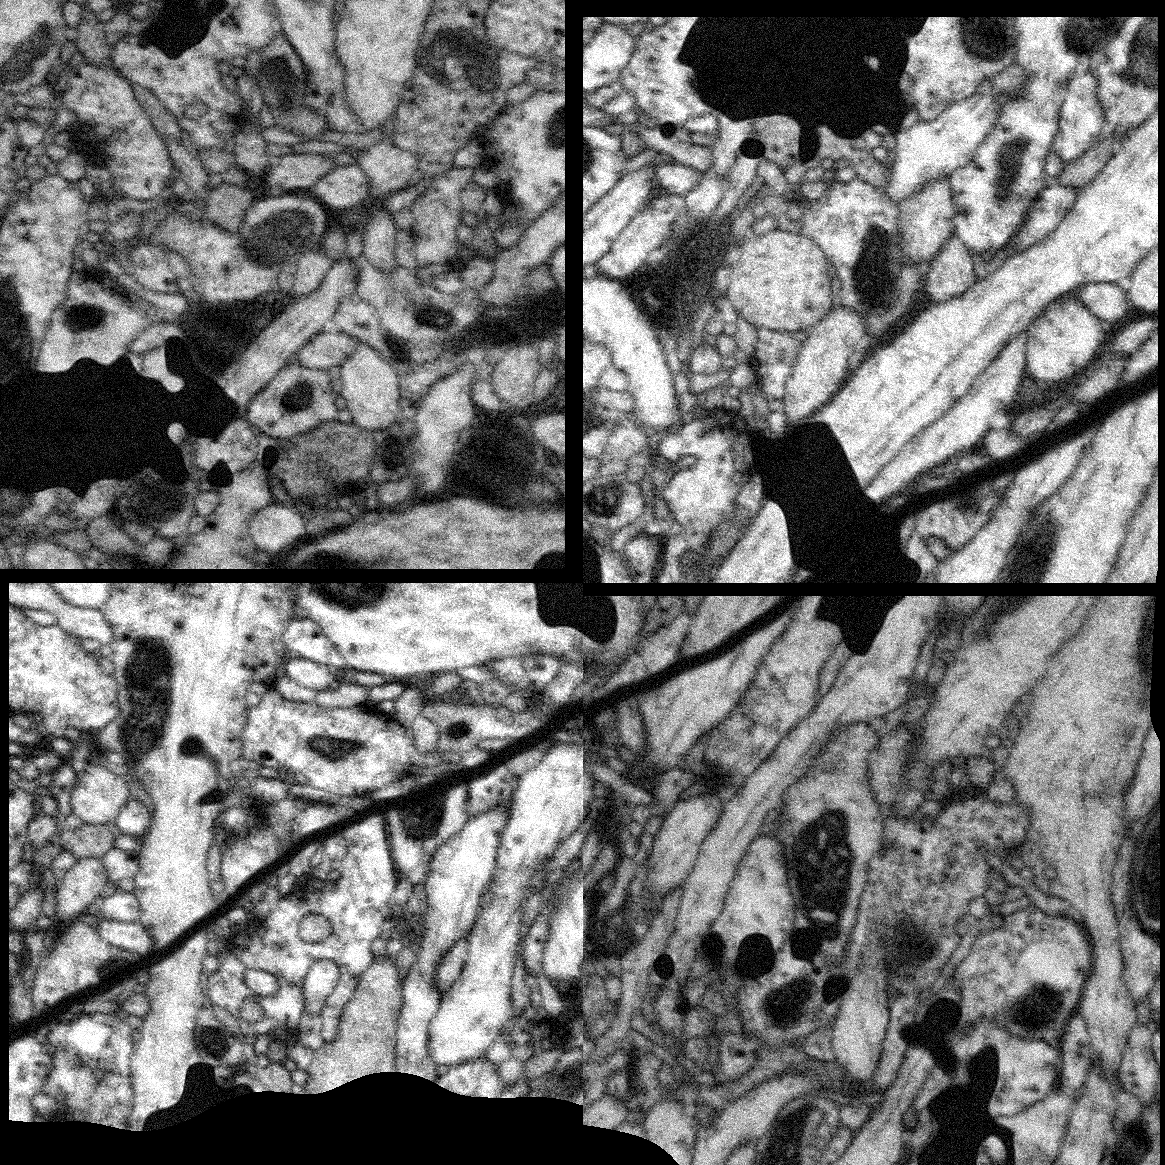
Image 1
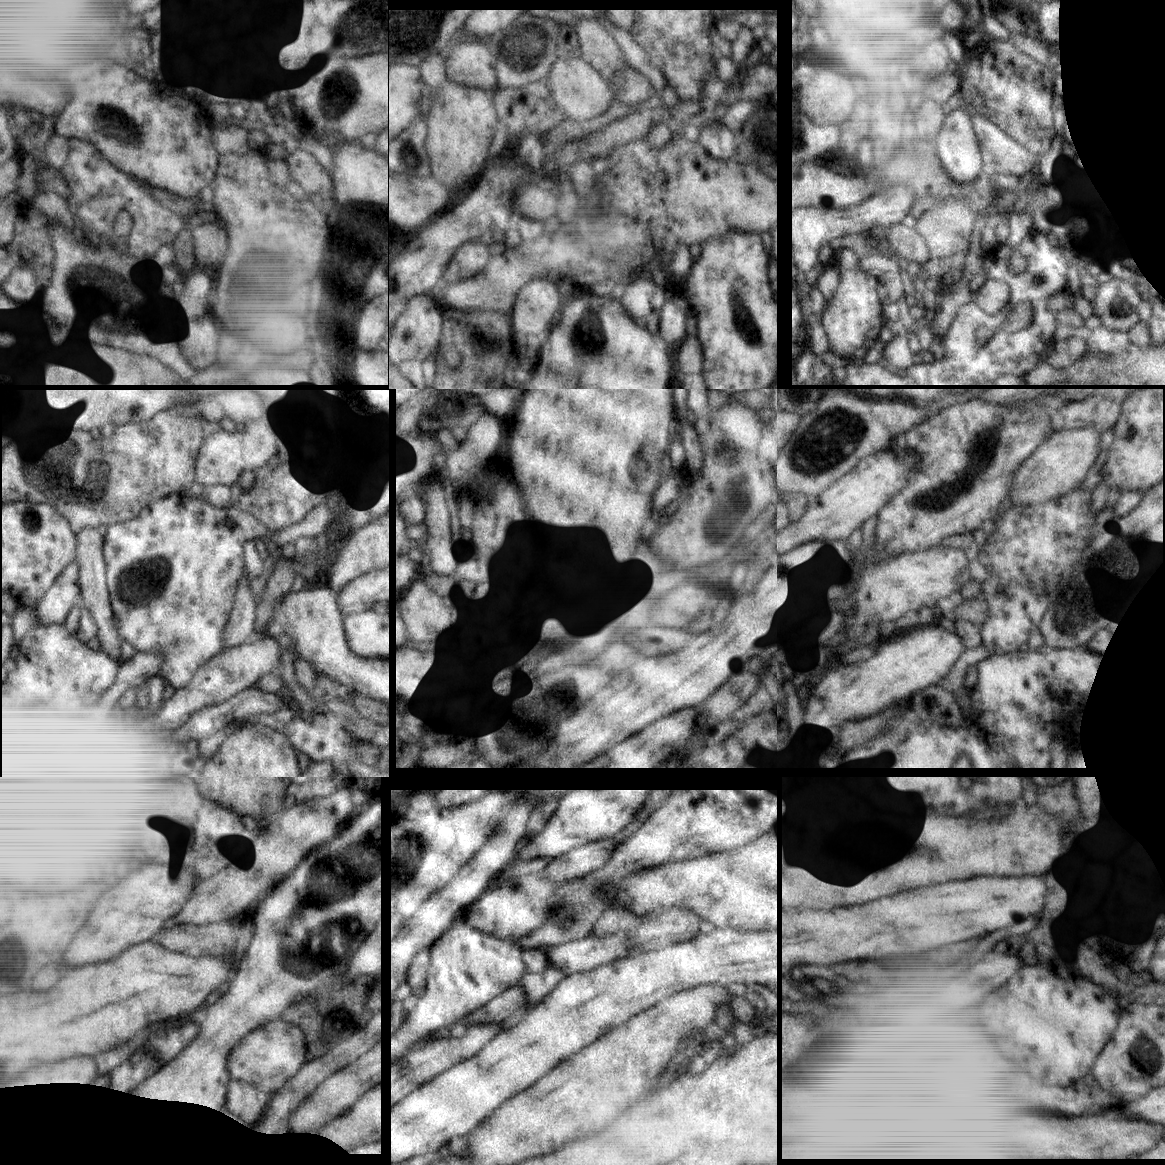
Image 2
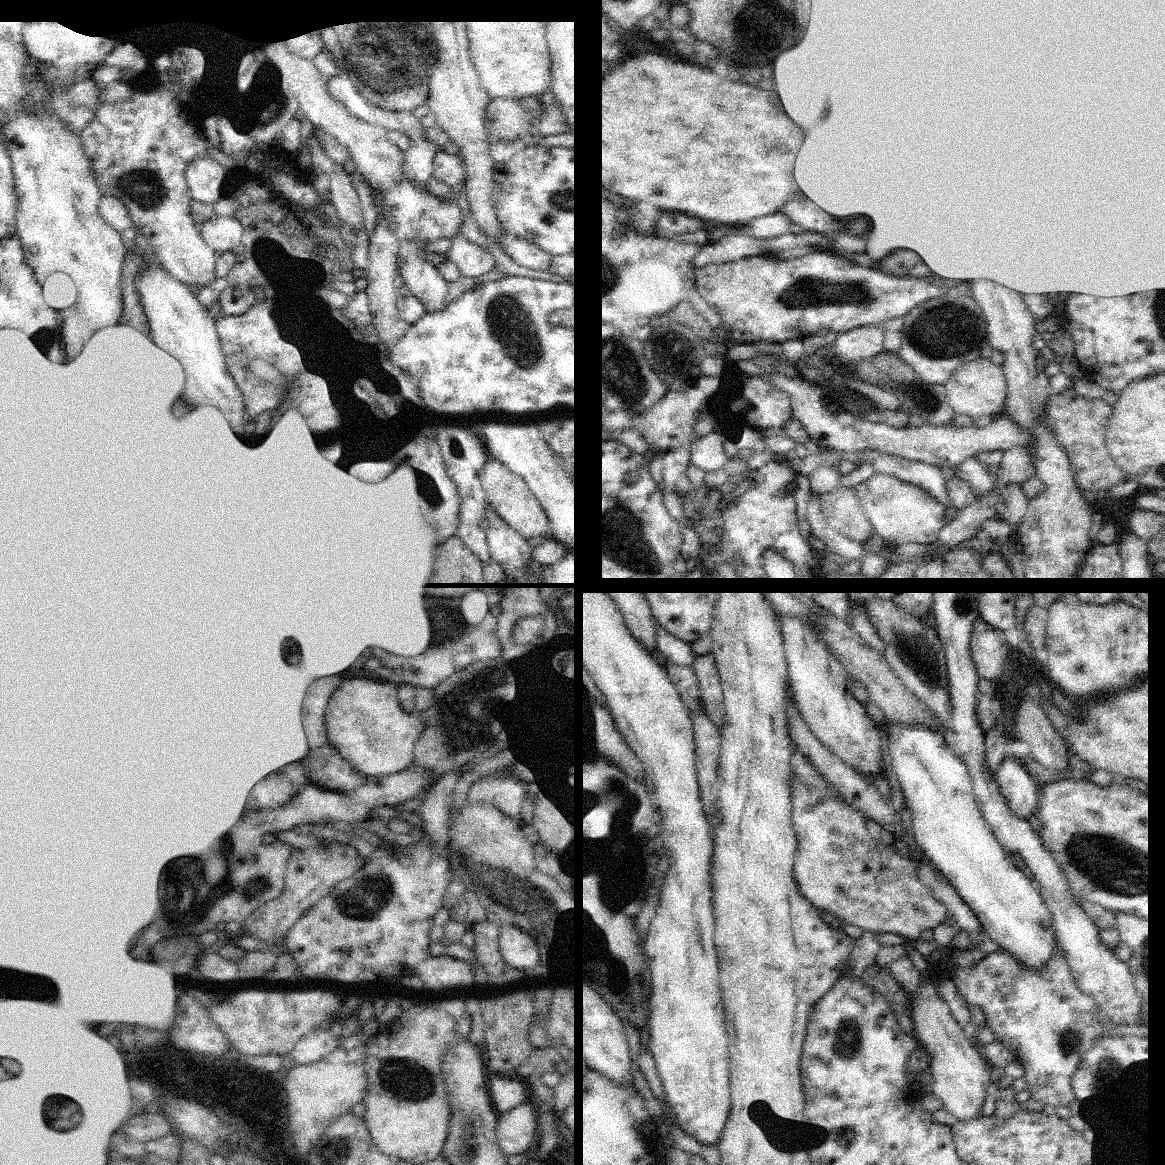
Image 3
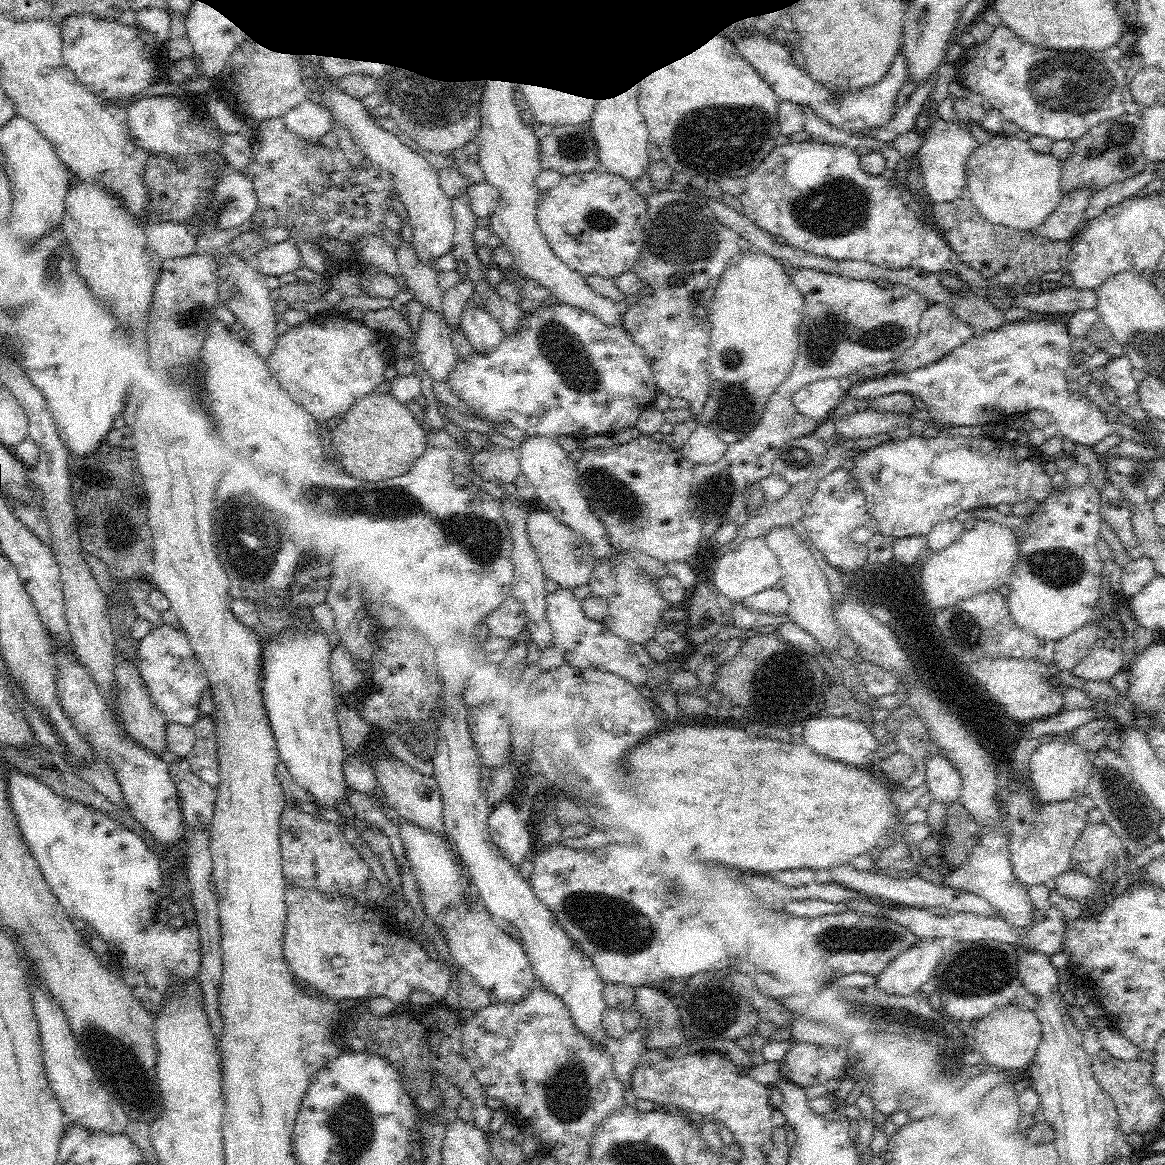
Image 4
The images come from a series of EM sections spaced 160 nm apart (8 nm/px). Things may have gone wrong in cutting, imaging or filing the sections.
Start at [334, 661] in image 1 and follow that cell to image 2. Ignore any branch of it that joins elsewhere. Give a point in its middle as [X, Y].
[644, 299]

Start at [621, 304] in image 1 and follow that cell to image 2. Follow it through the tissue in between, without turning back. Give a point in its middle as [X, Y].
[317, 627]

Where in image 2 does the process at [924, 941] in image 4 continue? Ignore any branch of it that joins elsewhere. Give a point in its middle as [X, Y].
[808, 228]

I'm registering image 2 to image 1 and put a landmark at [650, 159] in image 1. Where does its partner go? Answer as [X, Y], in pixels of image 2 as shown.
[135, 661]

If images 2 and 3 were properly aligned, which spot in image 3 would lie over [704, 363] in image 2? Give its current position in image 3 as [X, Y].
[730, 258]

